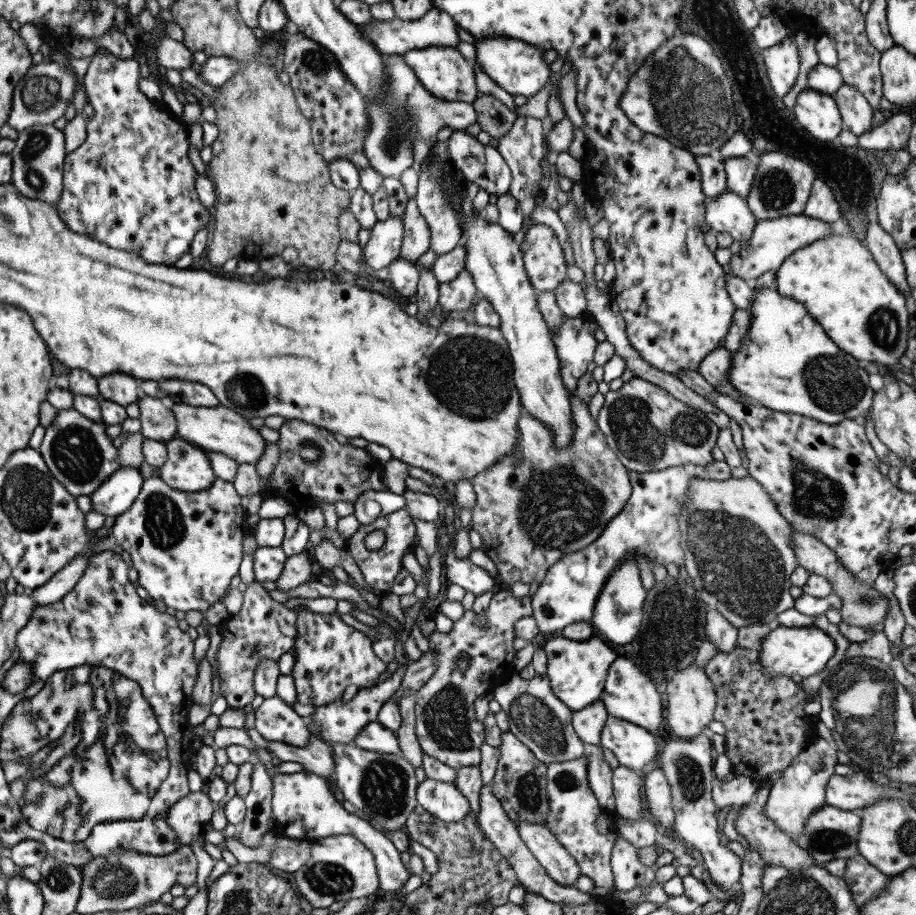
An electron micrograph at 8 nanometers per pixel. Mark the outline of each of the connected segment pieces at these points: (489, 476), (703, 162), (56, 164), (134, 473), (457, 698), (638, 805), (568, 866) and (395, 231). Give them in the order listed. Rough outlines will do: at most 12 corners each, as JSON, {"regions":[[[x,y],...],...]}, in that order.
{"regions":[[[587,402],[568,446],[522,410],[469,480],[500,582],[541,584],[629,498]],[[715,154],[694,155],[706,198],[726,191],[725,172]],[[52,124],[18,131],[11,186],[55,205],[64,136]],[[119,467],[91,494],[91,511],[124,514],[139,494],[138,469]],[[493,594],[426,639],[416,690],[422,753],[478,766],[473,700],[517,674],[513,625],[528,595]],[[618,765],[611,784],[615,814],[643,820],[639,773]],[[519,821],[516,831],[545,874],[561,886],[581,875],[546,825]],[[402,218],[377,220],[362,246],[364,266],[399,257]]]}

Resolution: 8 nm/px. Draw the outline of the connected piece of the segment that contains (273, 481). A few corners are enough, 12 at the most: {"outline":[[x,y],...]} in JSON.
{"outline":[[297,419],[277,432],[267,478],[237,465],[240,497],[296,513],[388,490],[366,448]]}

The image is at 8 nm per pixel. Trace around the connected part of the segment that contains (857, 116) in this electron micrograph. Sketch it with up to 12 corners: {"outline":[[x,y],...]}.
{"outline":[[840,84],[832,98],[843,129],[868,130],[872,108],[855,88]]}

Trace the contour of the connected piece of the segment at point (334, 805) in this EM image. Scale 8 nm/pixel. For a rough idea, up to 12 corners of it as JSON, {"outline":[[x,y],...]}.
{"outline":[[318,774],[271,776],[273,832],[349,835],[373,855],[378,888],[407,880],[393,843],[349,814]]}

